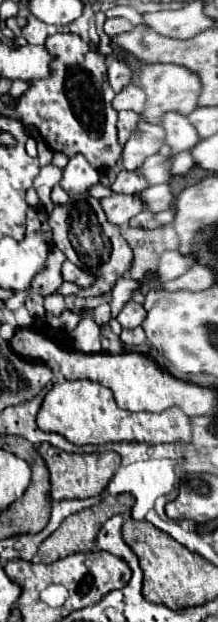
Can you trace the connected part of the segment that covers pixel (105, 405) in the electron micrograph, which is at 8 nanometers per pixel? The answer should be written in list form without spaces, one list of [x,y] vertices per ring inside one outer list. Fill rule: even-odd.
[[[67,380],[53,384],[37,414],[37,426],[45,432],[57,432],[77,446],[123,442],[123,440],[145,444],[191,442],[191,418],[181,408],[173,406],[159,414],[127,412],[115,404],[109,388],[89,380],[75,380],[75,382]]]

